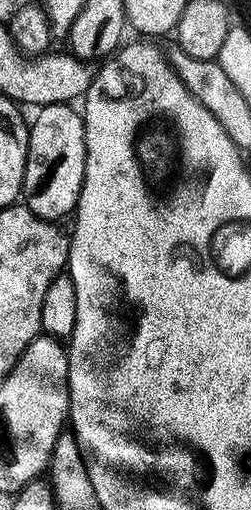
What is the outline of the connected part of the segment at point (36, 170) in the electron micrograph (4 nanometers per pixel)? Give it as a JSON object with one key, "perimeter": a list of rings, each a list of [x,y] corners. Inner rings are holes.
{"perimeter":[[[65,102],[38,107],[36,114],[39,115],[35,119],[33,117],[30,119],[27,132],[27,163],[21,198],[34,214],[41,216],[47,222],[58,223],[63,220],[59,218],[70,219],[74,215],[85,180],[86,144],[83,116],[74,105]]]}

